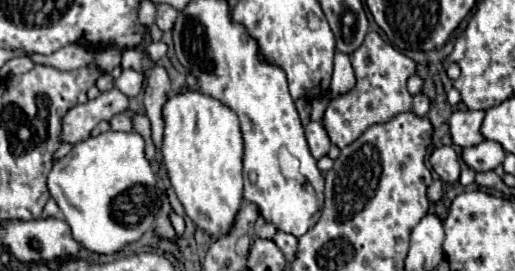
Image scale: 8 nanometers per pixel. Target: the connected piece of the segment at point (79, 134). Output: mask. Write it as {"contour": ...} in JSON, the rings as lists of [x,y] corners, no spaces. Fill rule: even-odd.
{"contour":[[[118,88],[102,92],[86,104],[74,106],[62,120],[62,140],[78,144],[86,140],[100,120],[110,120],[114,114],[128,110],[128,96]]]}

